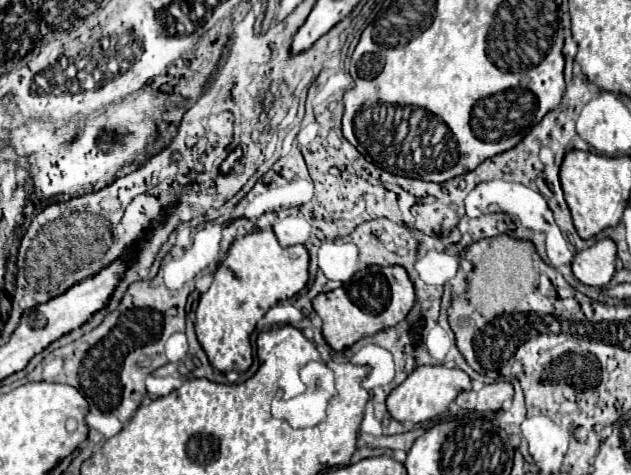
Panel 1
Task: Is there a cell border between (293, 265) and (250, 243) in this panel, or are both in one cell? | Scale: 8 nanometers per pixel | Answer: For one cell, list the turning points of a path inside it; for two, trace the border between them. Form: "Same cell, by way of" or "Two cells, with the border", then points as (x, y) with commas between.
Same cell, by way of (267, 261)

